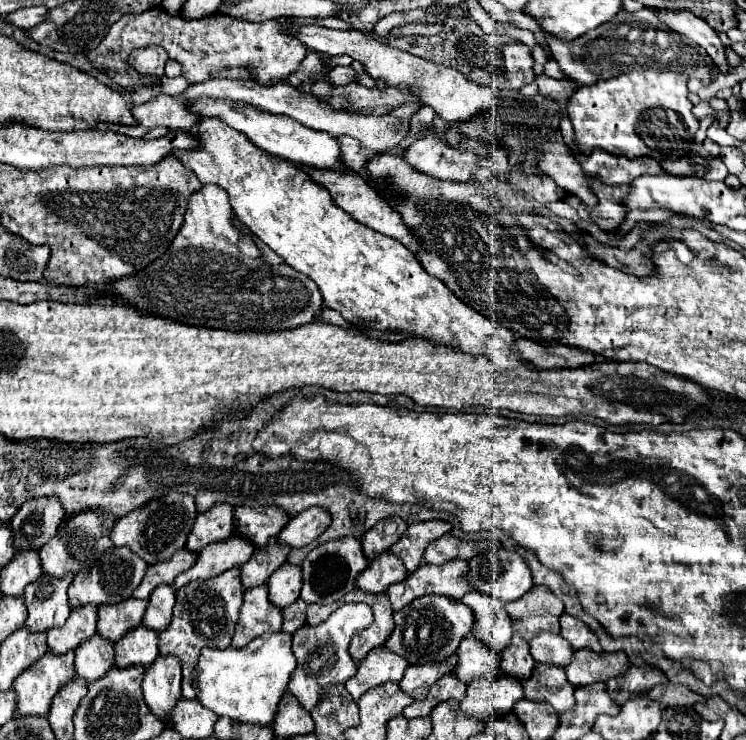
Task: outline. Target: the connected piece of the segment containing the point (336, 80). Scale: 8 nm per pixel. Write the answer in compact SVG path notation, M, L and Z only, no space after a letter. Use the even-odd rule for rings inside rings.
M351 65L347 67L335 67L331 73L329 73L329 83L331 85L347 85L347 83L353 83L357 81L357 73Z

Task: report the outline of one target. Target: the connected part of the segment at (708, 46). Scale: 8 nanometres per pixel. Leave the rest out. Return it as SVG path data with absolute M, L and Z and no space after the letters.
M657 9L657 15L673 33L685 35L693 43L701 45L711 55L711 59L721 67L721 71L727 73L729 65L725 59L725 47L721 45L717 33L703 19L699 19L689 11L667 11L667 9Z

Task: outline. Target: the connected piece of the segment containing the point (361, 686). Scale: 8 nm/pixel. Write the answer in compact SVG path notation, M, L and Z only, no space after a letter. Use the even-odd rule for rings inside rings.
M387 647L371 649L367 657L359 661L357 673L345 683L345 689L351 693L355 701L359 701L363 693L367 693L377 685L383 685L387 681L395 681L395 683L401 681L407 665L409 663L401 659L401 655L391 653Z

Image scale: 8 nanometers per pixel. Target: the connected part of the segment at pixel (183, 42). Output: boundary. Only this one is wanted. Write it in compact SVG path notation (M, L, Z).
M153 7L137 15L123 15L105 35L105 39L89 51L89 61L93 67L101 69L109 75L115 83L133 91L143 83L159 83L155 75L141 75L127 65L127 57L133 47L147 47L147 45L161 45L171 59L177 59L183 65L183 77L191 83L201 83L211 79L215 71L227 67L245 67L255 71L257 81L271 81L271 79L285 79L293 73L303 57L307 55L305 43L301 43L295 35L287 35L285 27L277 21L263 21L263 23L249 23L249 21L235 21L231 17L209 15L203 19L183 19L173 17L165 9Z

